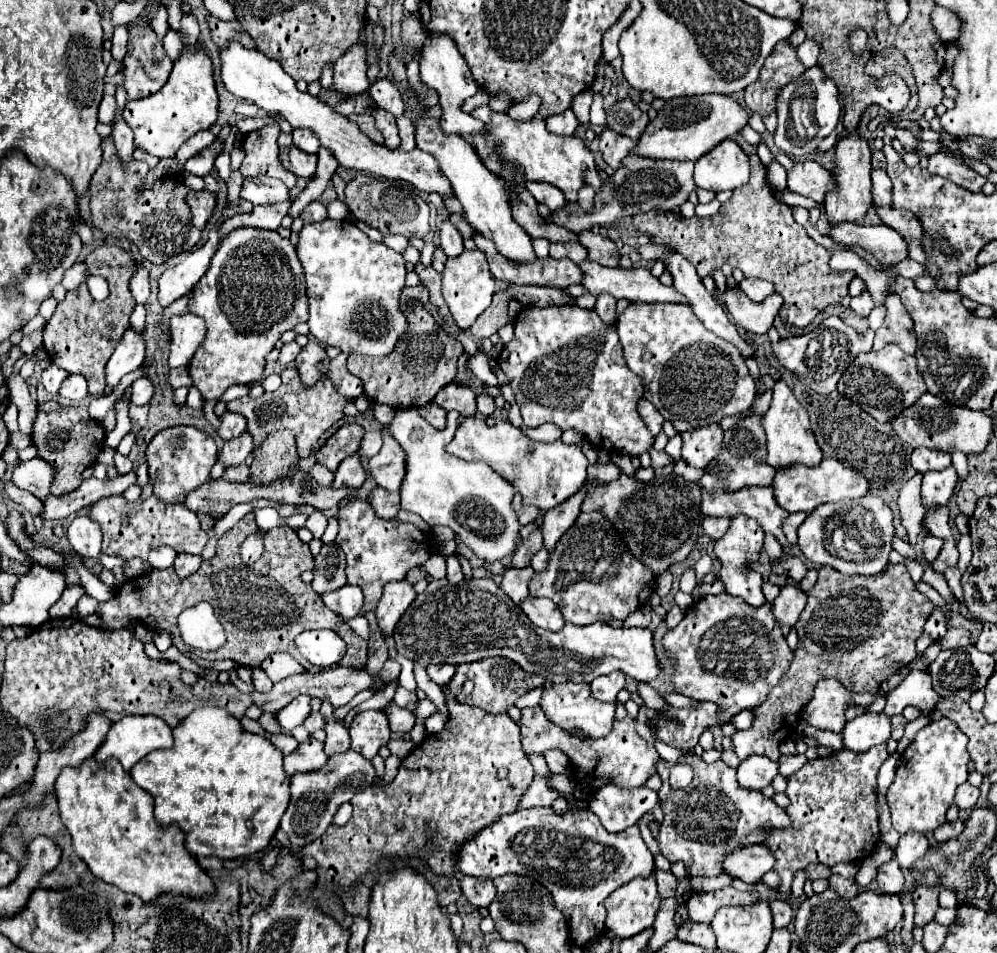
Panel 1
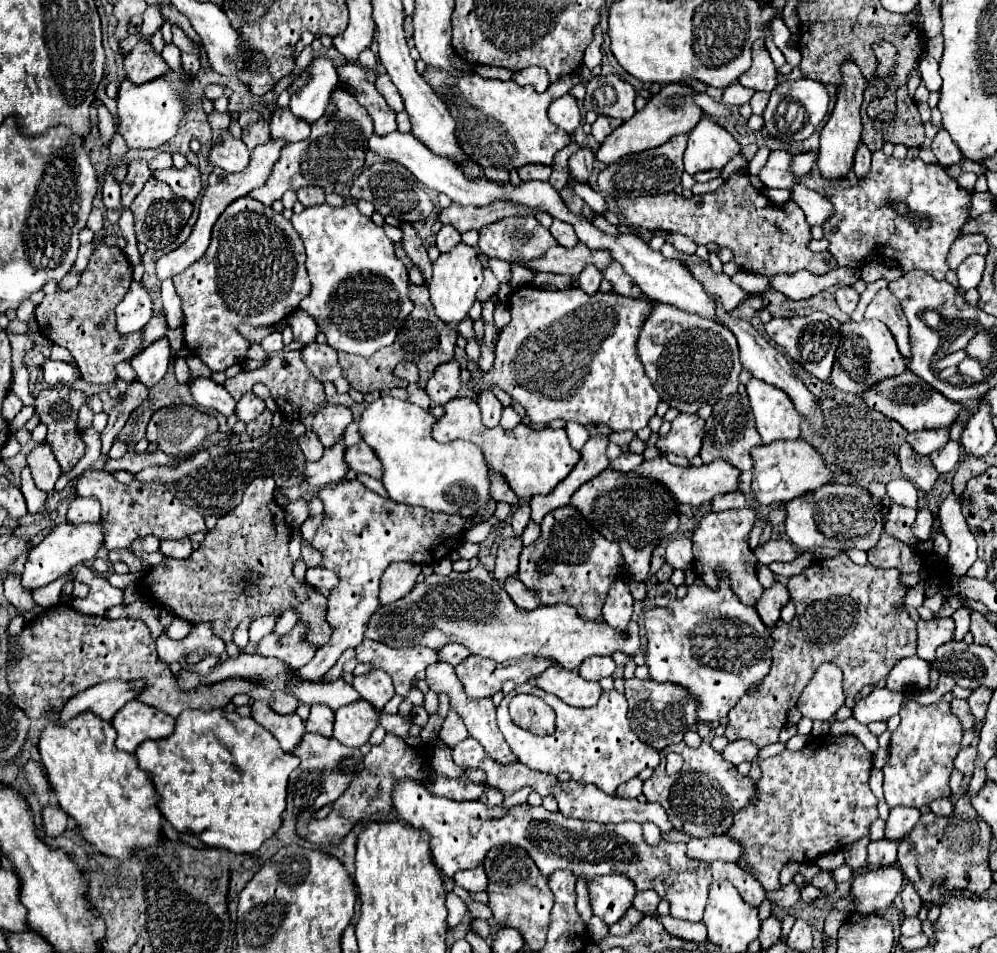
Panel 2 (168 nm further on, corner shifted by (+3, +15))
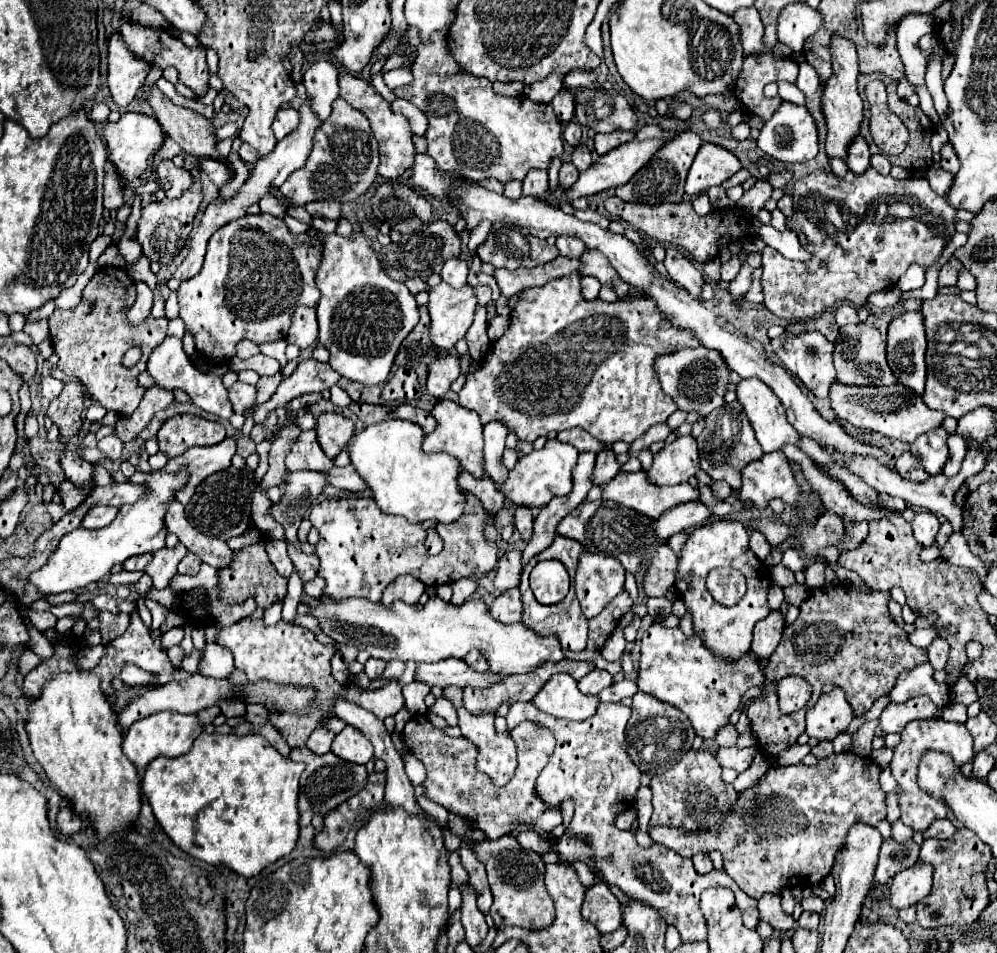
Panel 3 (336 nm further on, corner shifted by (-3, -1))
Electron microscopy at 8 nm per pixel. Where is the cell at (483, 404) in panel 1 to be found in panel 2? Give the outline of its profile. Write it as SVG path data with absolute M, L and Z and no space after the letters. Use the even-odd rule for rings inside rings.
M480 392L478 394L478 406L482 410L482 422L486 424L486 428L494 428L500 422L502 416L502 404L500 400L492 394L492 392Z

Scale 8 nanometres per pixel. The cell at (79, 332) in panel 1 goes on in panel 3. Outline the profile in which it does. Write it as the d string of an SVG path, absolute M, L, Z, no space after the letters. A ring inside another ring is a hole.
M100 268L94 278L88 282L88 286L84 288L82 294L82 304L76 306L74 310L54 310L54 314L48 318L48 326L50 326L50 338L52 338L52 346L54 352L58 354L58 368L64 374L76 376L92 394L92 398L96 402L100 402L106 410L116 410L122 416L128 416L130 412L134 412L138 408L138 402L144 396L144 388L138 386L136 378L138 374L142 374L146 370L146 362L148 356L152 354L152 350L162 344L162 340L166 338L166 326L168 320L166 318L150 318L146 320L146 324L142 324L142 328L130 328L130 324L126 324L126 310L134 304L136 298L136 290L134 290L134 280L128 276L128 272L124 268ZM138 346L142 350L142 358L138 360L138 364L126 368L122 364L122 356L132 348Z

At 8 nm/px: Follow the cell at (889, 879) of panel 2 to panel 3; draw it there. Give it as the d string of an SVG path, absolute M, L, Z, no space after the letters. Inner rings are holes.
M916 864L908 870L898 872L888 884L888 900L894 910L918 904L932 888L932 872L926 864Z

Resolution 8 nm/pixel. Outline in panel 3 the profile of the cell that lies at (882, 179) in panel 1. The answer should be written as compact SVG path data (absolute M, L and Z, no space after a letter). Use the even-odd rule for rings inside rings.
M856 136L854 138L854 144L850 146L850 158L846 160L848 168L854 172L854 174L864 174L870 166L870 152L868 152L868 144L862 136Z

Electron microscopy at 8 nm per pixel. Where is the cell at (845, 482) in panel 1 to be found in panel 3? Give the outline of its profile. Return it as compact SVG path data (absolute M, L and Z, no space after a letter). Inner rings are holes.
M780 450L764 454L762 460L756 460L742 470L740 500L754 512L764 512L772 498L780 498L782 502L796 506L800 494L802 488L794 470Z

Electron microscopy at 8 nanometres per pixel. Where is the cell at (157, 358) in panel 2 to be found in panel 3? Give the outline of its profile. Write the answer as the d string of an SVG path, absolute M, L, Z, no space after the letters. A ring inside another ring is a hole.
M166 338L152 354L150 354L150 360L148 360L148 368L146 372L154 378L154 384L164 388L164 390L176 390L176 388L182 388L184 392L188 392L192 396L192 402L202 408L204 412L208 414L214 414L222 420L228 420L234 410L232 410L232 404L228 400L228 392L226 388L222 386L222 376L228 372L228 366L226 364L218 364L210 374L204 374L200 372L198 368L194 368L194 364L188 360L188 356L184 354L182 350L182 340L178 338Z

